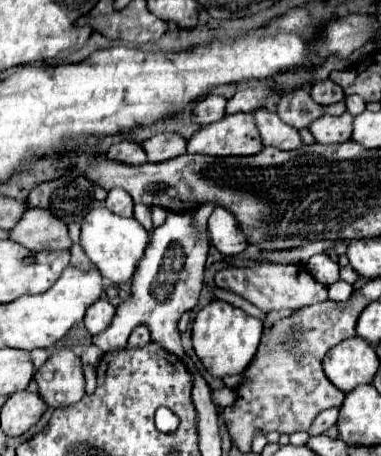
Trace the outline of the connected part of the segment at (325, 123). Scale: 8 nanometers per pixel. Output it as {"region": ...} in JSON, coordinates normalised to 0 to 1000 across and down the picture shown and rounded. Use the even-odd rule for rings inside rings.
{"region":[[[903,246],[898,254],[866,254],[850,250],[845,259],[829,259],[808,281],[829,311],[840,316],[887,316],[908,311],[924,298],[924,250]]]}

